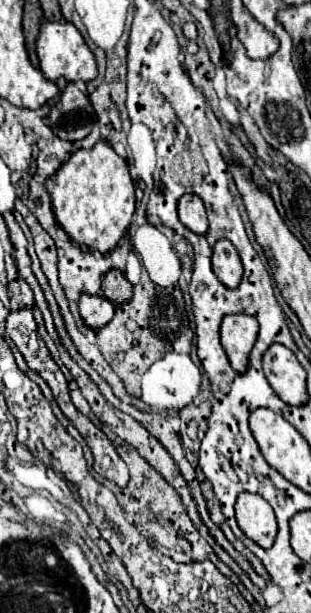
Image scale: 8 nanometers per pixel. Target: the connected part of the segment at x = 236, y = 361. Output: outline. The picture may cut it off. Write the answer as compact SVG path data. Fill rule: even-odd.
M246 314L224 316L220 326L220 338L228 354L228 360L236 372L246 372L250 362L250 350L258 336L258 328L260 324L256 324L254 316Z

